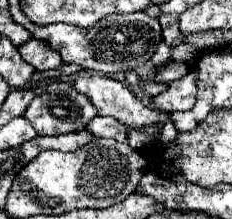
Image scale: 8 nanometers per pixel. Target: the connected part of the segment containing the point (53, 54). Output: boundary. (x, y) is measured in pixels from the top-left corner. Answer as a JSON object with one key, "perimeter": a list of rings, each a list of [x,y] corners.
{"perimeter":[[[30,38],[28,44],[20,46],[18,50],[24,56],[24,60],[28,60],[28,64],[32,64],[36,70],[60,68],[64,64],[60,52],[56,52],[54,48],[50,48],[48,44],[44,44],[44,40]]]}

